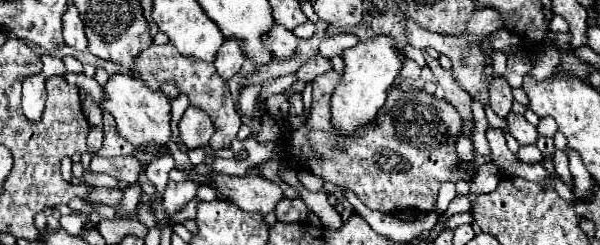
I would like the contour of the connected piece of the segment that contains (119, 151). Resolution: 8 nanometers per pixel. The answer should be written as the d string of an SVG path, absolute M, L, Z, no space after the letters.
M110 129L104 133L104 147L102 147L102 151L98 151L98 155L118 157L118 155L130 155L130 153L132 153L130 143L124 143L124 139L120 139L116 129Z

